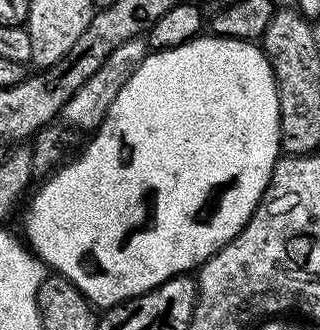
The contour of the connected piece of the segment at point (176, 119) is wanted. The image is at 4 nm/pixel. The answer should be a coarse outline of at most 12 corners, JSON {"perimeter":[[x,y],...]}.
{"perimeter":[[250,40],[152,51],[26,243],[96,309],[198,269],[271,183]]}

